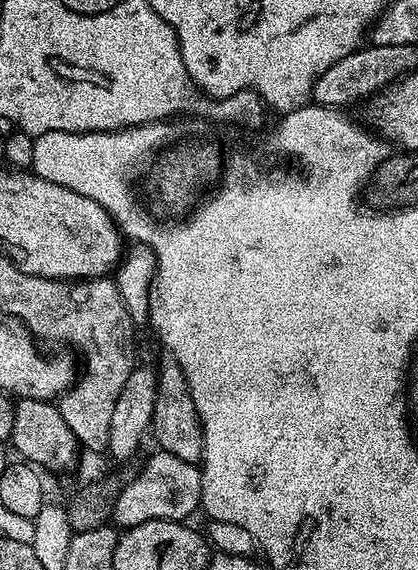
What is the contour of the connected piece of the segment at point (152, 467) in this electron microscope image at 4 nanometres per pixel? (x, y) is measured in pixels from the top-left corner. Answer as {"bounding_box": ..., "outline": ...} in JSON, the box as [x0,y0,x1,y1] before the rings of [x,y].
{"bounding_box":[112,450,201,530],"outline":[[[160,450],[154,451],[154,456],[151,455],[146,459],[145,465],[138,470],[137,476],[134,480],[128,481],[125,487],[121,489],[121,493],[119,494],[119,498],[115,502],[115,506],[113,507],[113,518],[112,523],[116,525],[118,529],[124,530],[127,528],[134,528],[135,526],[139,526],[143,522],[151,522],[152,520],[179,520],[184,521],[185,516],[189,516],[193,511],[198,511],[200,502],[201,502],[201,469],[197,464],[192,464],[191,462],[183,462],[183,458],[175,458],[175,454],[171,454],[170,452],[162,452]]]}

